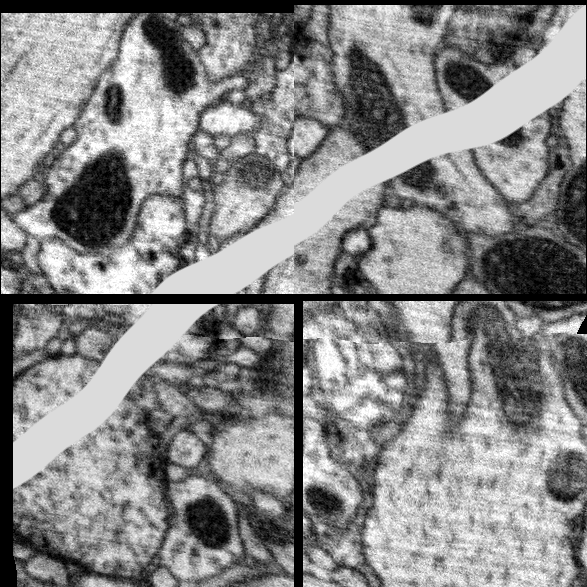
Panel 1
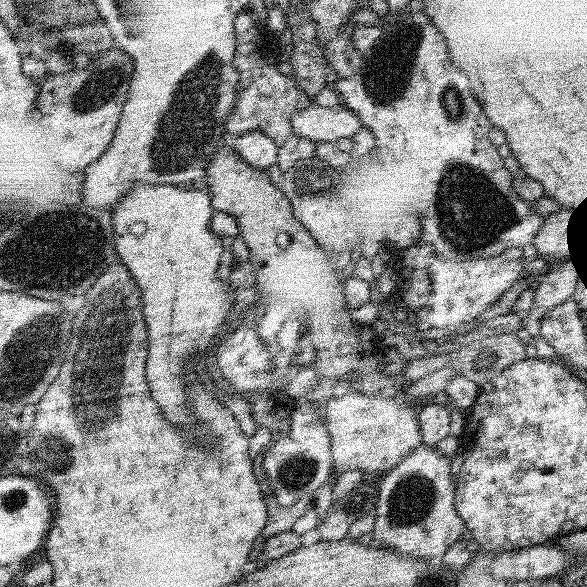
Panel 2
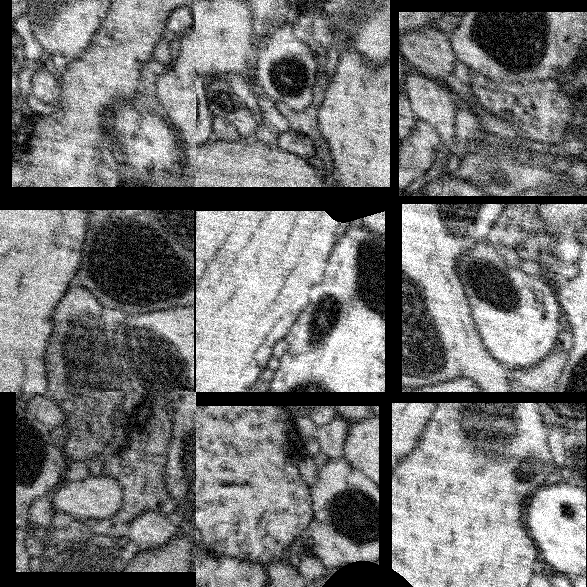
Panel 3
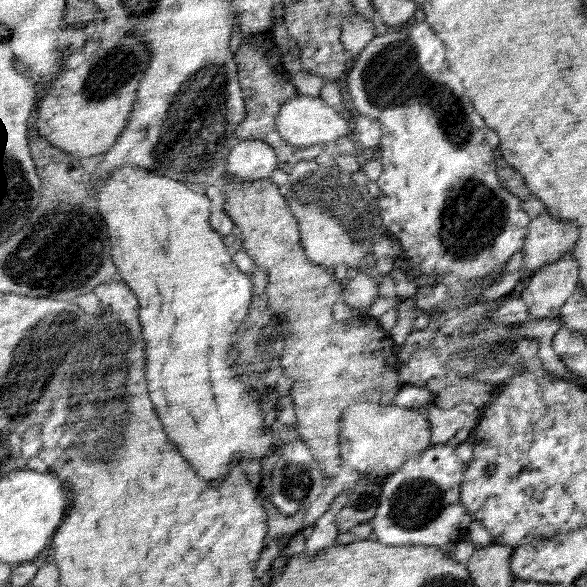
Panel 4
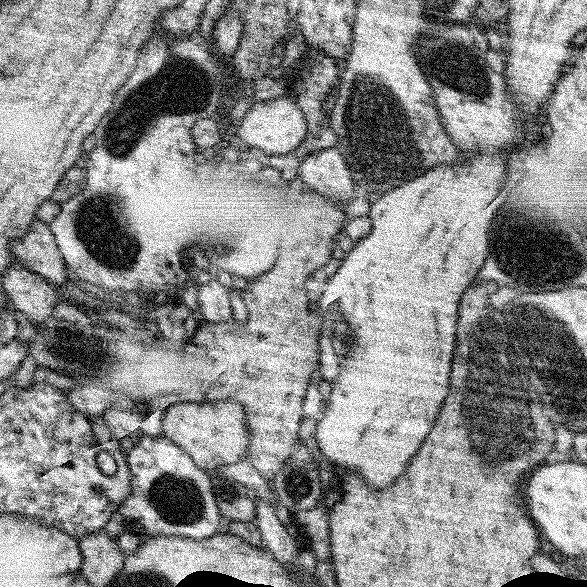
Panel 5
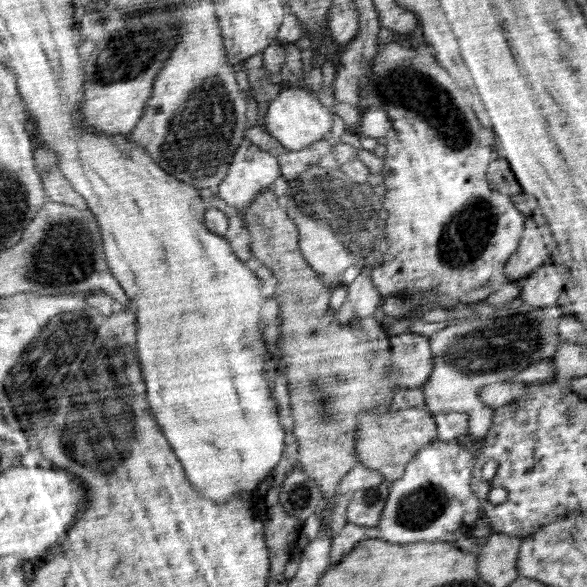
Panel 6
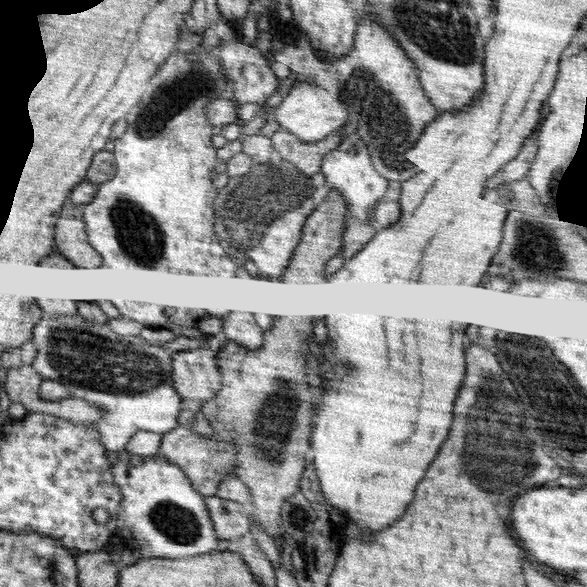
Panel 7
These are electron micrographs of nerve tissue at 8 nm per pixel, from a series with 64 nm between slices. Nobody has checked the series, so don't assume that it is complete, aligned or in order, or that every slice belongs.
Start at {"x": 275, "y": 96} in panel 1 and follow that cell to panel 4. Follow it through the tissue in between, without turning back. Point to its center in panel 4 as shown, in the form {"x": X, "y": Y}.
{"x": 264, "y": 86}

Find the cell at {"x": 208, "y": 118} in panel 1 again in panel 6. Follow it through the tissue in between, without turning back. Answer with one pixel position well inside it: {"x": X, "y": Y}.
{"x": 295, "y": 119}

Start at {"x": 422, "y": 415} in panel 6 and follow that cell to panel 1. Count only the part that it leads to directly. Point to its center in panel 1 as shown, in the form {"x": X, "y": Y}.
{"x": 260, "y": 455}

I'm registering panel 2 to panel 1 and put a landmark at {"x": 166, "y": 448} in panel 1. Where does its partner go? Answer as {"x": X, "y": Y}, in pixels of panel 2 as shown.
{"x": 454, "y": 423}

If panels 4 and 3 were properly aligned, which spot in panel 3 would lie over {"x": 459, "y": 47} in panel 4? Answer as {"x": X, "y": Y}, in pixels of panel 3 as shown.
{"x": 315, "y": 258}

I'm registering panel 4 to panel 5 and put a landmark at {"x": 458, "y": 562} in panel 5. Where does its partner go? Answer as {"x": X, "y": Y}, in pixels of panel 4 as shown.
{"x": 137, "y": 568}

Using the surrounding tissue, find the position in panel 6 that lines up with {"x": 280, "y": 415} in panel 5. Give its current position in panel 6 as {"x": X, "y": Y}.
{"x": 315, "y": 421}

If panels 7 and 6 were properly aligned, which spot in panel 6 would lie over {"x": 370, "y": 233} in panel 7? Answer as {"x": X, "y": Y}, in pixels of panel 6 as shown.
{"x": 231, "y": 242}

